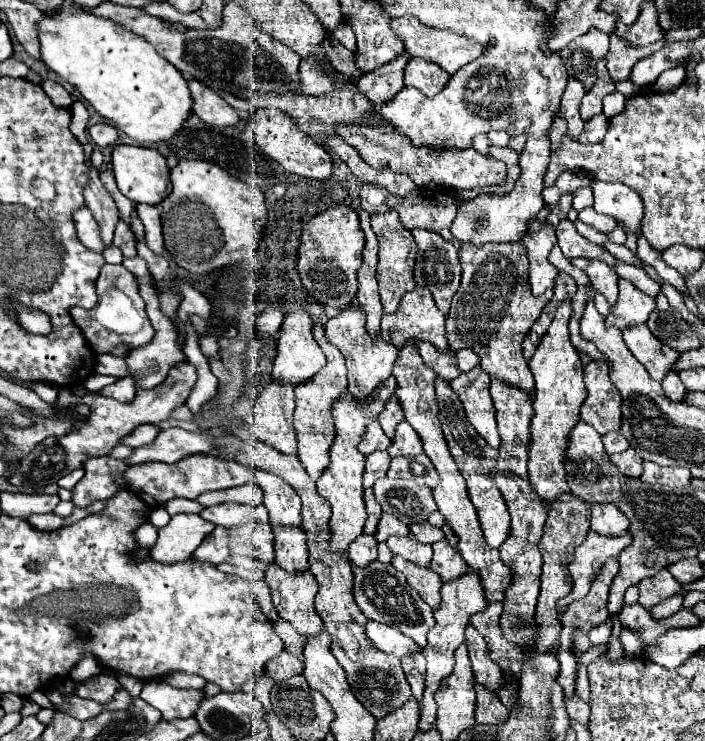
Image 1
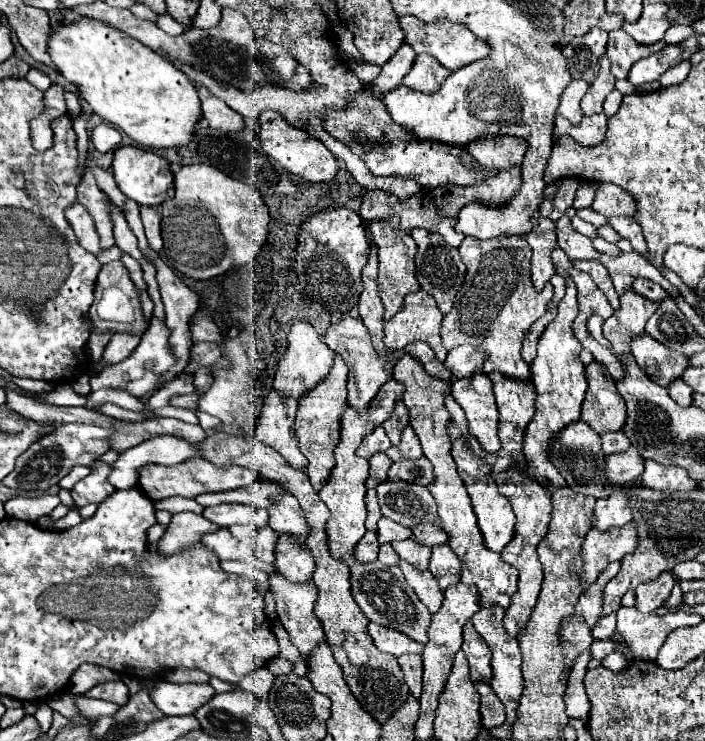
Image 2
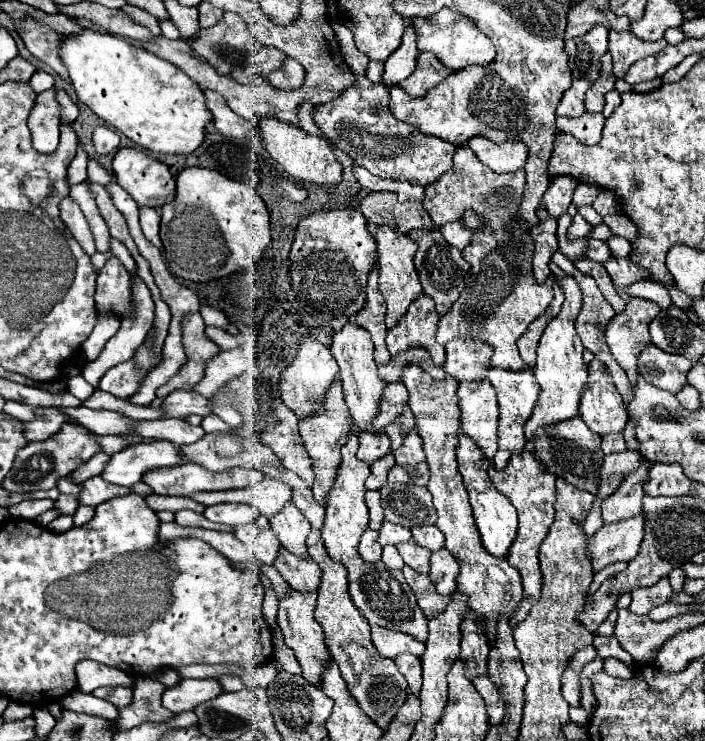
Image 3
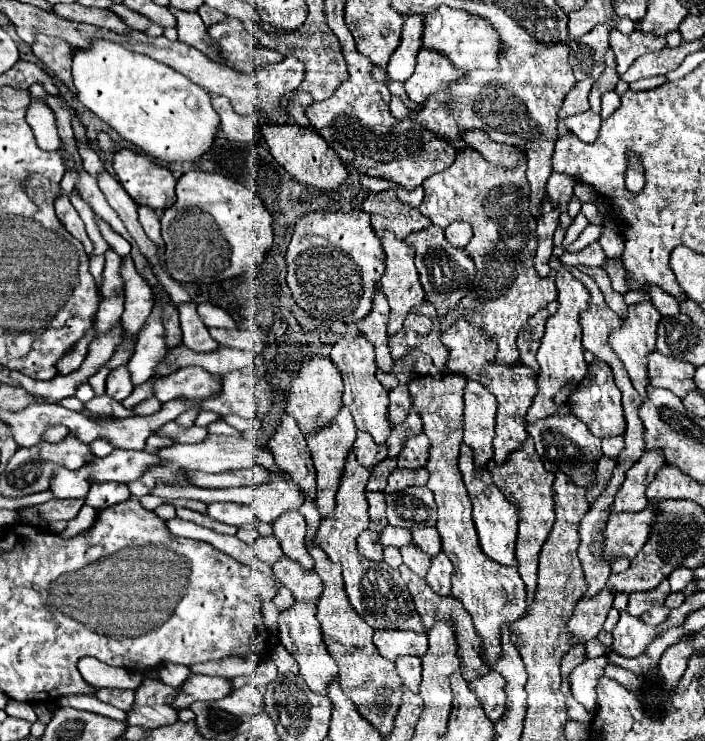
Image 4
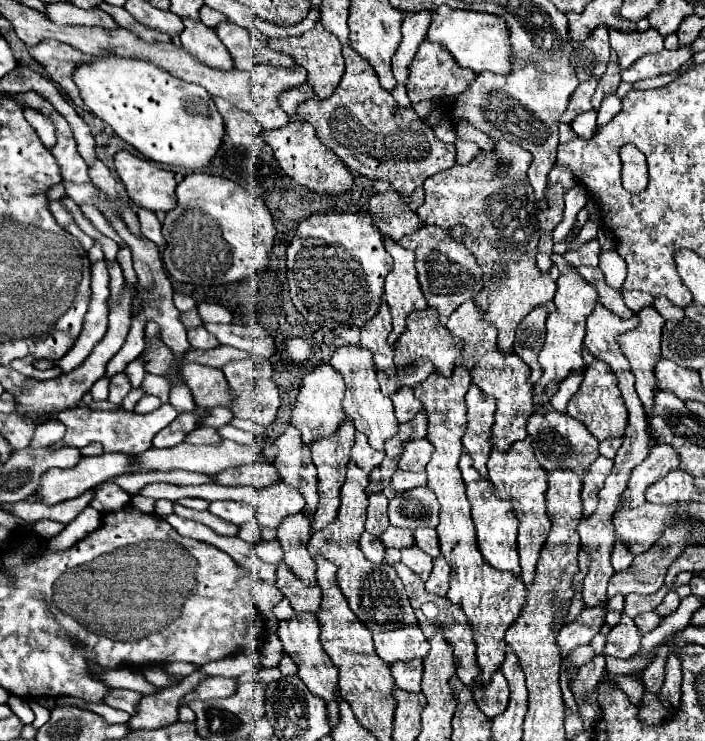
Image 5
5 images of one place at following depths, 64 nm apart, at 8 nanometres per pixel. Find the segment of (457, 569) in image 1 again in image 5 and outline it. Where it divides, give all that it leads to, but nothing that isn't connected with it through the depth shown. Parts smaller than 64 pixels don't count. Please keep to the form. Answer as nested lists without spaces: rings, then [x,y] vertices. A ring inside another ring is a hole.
[[[436,558],[434,560],[434,570],[426,582],[426,590],[436,594],[436,596],[446,596],[448,592],[448,578],[450,578],[450,566],[446,564],[446,560]]]

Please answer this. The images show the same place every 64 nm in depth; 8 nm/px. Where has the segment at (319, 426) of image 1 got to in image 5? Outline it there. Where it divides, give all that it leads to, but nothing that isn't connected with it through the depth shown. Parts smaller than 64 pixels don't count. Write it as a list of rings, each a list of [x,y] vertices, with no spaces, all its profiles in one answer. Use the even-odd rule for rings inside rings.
[[[350,418],[344,420],[342,428],[326,438],[326,440],[318,440],[312,444],[312,460],[314,460],[314,466],[318,470],[318,494],[320,494],[320,504],[318,504],[318,510],[314,514],[314,522],[312,522],[312,532],[318,532],[322,528],[326,528],[338,514],[338,508],[340,508],[340,488],[346,480],[346,466],[350,462],[350,450],[352,450],[352,444],[354,444],[354,434],[356,434],[356,428],[352,424]]]

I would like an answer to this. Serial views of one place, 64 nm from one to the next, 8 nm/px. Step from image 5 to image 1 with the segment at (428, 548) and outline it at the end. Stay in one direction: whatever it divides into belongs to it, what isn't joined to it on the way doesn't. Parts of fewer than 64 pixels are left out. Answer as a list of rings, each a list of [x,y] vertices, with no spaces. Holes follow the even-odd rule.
[[[422,522],[422,524],[412,524],[410,526],[410,534],[422,542],[422,544],[434,544],[434,542],[440,542],[444,540],[444,532],[440,528],[434,528],[432,524],[428,522]]]

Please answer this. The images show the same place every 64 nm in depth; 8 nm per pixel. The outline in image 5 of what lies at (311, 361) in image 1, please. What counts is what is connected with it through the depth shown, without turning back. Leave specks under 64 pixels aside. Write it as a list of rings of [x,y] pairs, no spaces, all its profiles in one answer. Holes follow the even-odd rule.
[[[316,366],[310,374],[304,376],[302,388],[298,392],[298,400],[292,410],[292,424],[300,430],[302,442],[310,446],[314,440],[322,440],[338,432],[340,424],[344,422],[342,412],[342,396],[344,396],[344,380],[334,372],[332,366]]]

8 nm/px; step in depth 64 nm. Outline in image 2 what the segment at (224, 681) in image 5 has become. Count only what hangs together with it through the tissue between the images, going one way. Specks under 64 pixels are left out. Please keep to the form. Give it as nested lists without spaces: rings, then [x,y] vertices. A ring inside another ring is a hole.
[[[156,682],[156,688],[150,692],[154,704],[166,716],[184,716],[194,714],[196,708],[206,704],[216,692],[214,688],[204,684],[172,684],[172,682]]]

